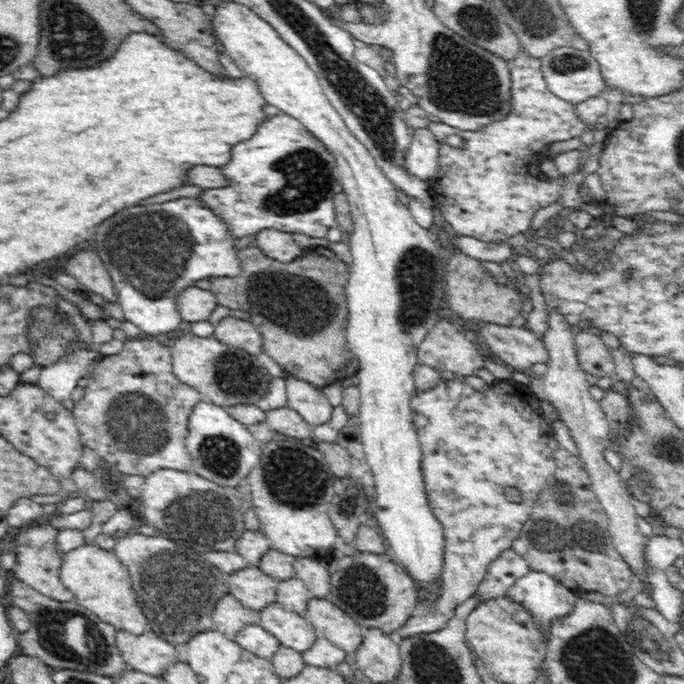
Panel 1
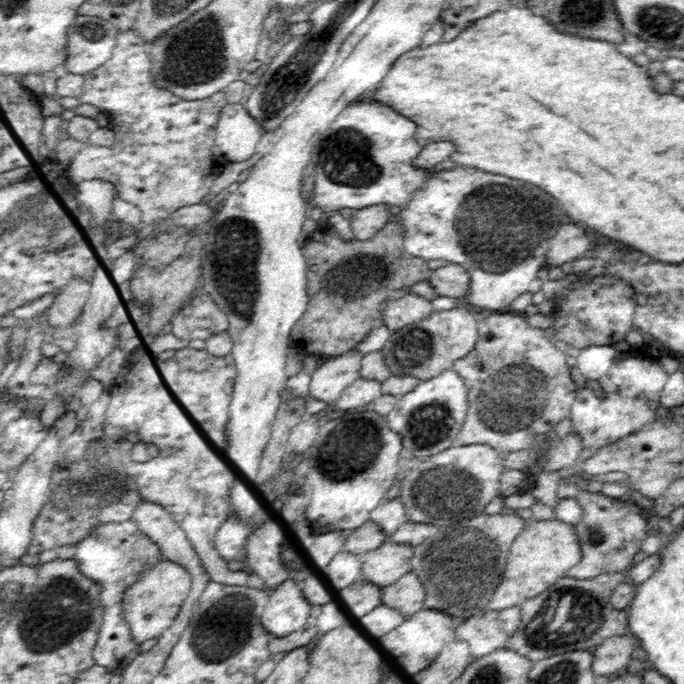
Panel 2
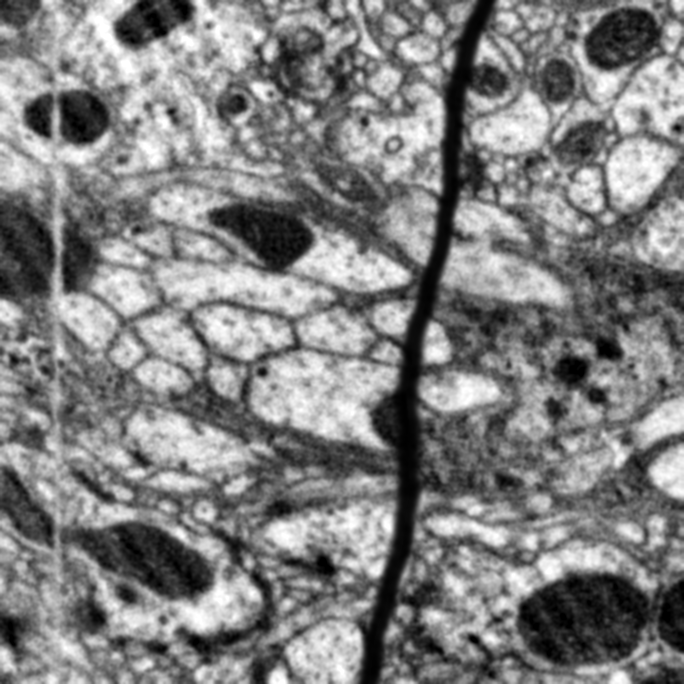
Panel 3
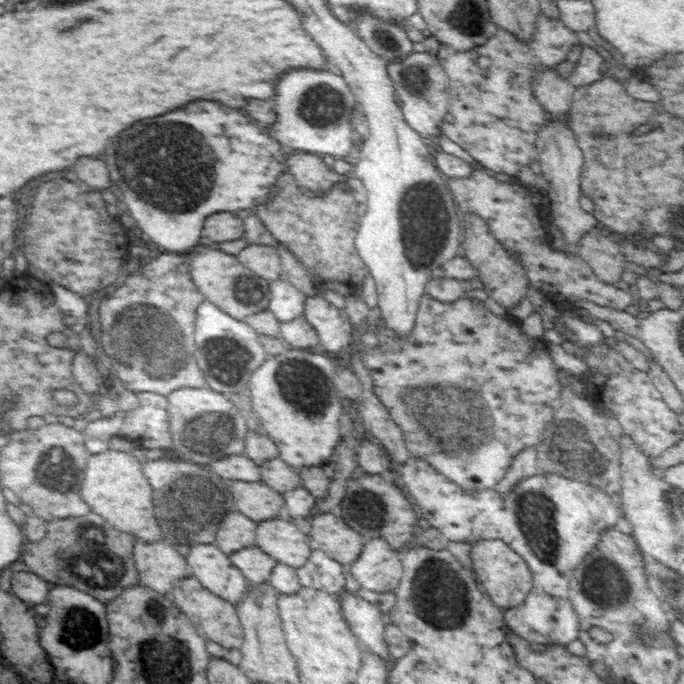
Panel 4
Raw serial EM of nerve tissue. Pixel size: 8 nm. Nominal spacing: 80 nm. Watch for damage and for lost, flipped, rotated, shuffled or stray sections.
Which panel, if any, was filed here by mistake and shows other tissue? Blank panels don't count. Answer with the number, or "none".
3

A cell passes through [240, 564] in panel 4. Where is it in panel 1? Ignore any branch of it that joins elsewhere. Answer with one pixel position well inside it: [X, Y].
[255, 638]

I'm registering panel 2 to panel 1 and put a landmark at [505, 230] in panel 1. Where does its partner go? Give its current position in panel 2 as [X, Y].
[142, 202]

